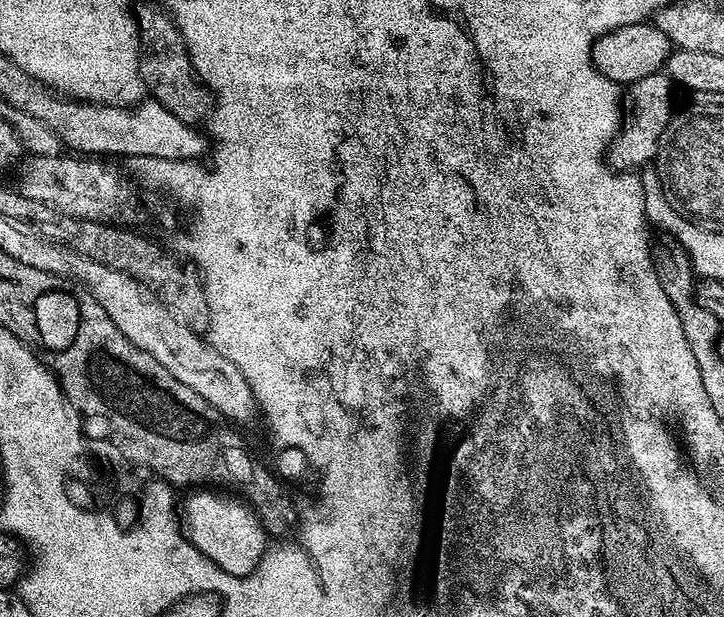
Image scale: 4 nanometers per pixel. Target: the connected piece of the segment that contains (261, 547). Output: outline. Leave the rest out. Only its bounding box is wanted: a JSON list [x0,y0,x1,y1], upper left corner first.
[178,490,266,576]

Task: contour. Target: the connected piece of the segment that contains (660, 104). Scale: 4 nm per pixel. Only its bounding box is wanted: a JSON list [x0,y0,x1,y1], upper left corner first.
[606,71,674,174]

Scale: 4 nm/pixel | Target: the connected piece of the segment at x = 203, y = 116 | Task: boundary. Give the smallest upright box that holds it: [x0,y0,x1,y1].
[135,4,214,126]

